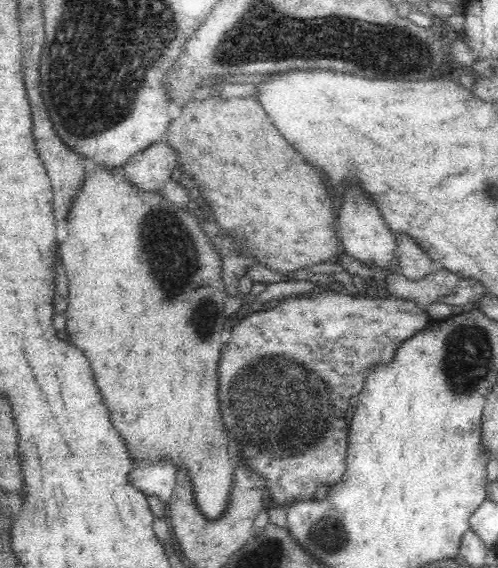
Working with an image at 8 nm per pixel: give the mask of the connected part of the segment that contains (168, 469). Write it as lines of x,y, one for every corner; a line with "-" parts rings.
163,459
131,468
127,481
146,495
155,494
162,503
167,504
175,490
177,475
173,461

